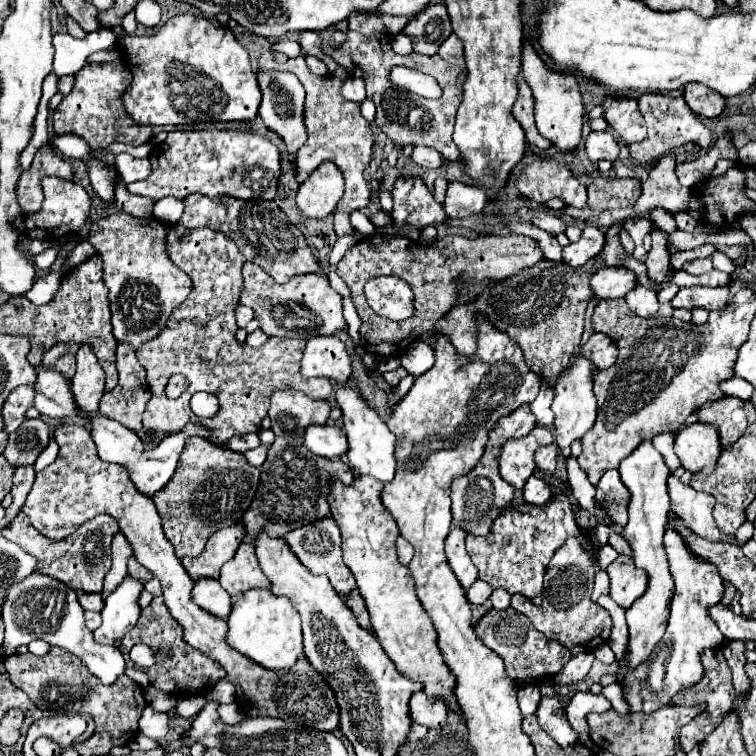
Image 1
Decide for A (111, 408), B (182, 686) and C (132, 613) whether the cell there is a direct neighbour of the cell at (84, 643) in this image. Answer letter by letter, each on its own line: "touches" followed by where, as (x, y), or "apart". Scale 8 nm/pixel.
A: apart
B: touches (123, 657)
C: touches (99, 643)

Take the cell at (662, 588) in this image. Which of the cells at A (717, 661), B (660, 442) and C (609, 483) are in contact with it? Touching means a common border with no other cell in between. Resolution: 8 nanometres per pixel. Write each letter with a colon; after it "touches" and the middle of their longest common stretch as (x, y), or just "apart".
A: apart
B: touches (661, 455)
C: touches (629, 493)

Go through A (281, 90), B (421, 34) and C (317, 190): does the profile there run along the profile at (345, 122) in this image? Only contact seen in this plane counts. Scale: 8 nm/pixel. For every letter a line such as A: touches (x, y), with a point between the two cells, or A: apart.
A: touches (304, 102)
B: apart
C: touches (340, 172)

